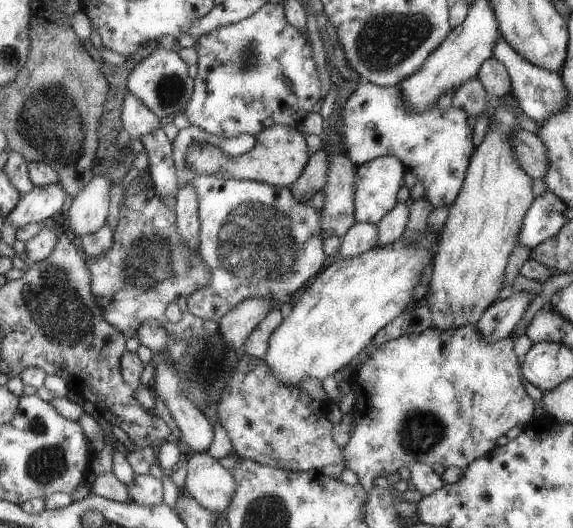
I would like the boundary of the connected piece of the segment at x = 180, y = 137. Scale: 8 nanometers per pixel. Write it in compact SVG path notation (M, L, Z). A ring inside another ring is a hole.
M191 124L179 130L174 139L172 157L177 165L179 188L183 189L185 185L195 185L199 193L201 259L209 267L209 275L211 275L209 287L203 287L189 297L189 312L197 318L219 322L221 317L229 312L229 309L241 304L241 301L249 300L249 297L269 297L271 301L275 301L273 308L279 308L288 302L295 289L299 289L307 279L312 279L323 265L325 257L323 257L322 241L319 241L319 235L317 235L319 233L319 227L317 227L319 210L311 207L309 200L293 199L293 194L287 187L271 186L252 180L229 179L225 175L195 173L187 163L187 151L197 141L209 143L220 149L223 154L236 154L247 152L253 147L255 137L241 134L231 139L221 139Z

